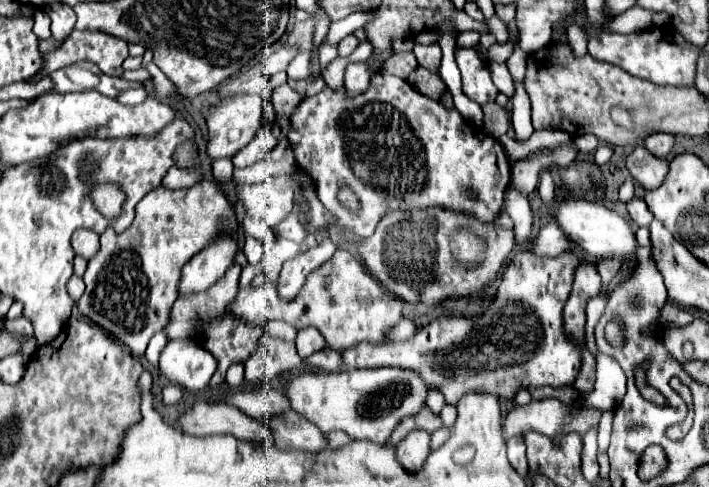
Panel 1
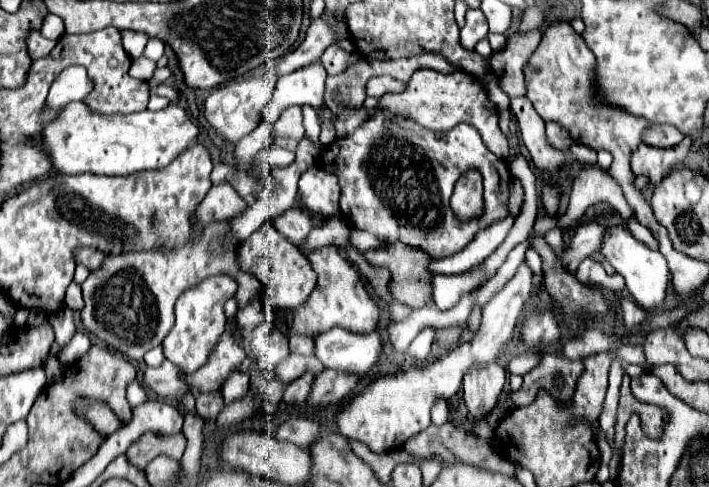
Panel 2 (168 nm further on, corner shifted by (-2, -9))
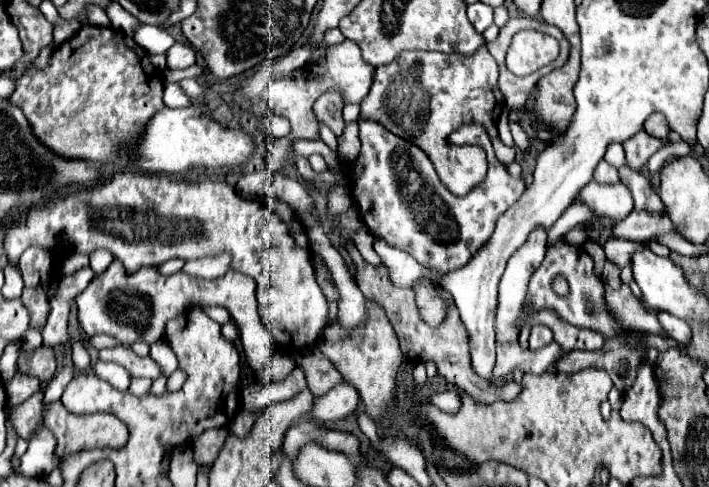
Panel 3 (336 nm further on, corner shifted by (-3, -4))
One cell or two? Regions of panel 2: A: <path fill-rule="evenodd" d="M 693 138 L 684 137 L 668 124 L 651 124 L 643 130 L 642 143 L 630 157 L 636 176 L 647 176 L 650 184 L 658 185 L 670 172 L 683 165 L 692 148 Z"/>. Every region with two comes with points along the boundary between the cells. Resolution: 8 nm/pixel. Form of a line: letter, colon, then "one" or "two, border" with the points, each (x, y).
A: two, border (684, 138), (677, 144), (667, 148), (660, 148), (646, 142), (642, 143)

